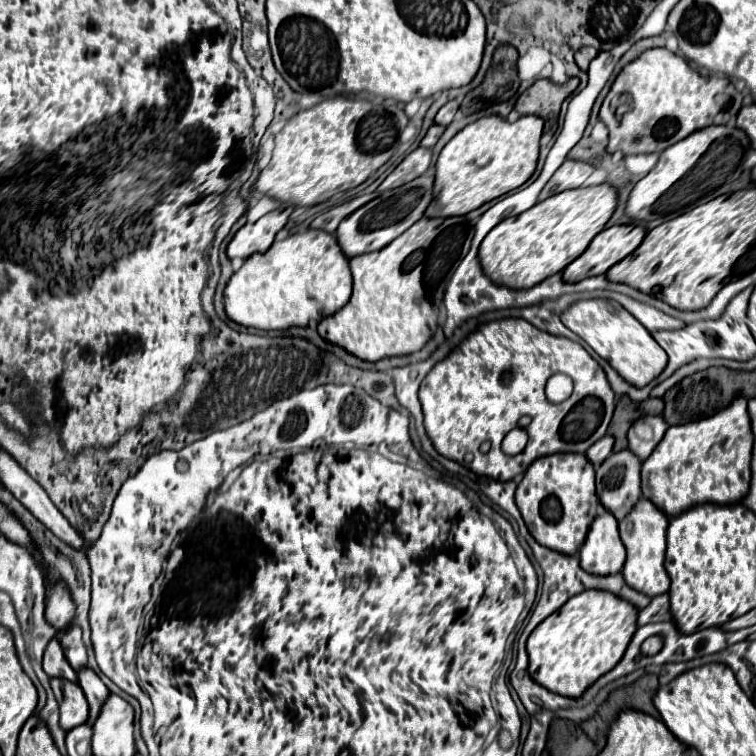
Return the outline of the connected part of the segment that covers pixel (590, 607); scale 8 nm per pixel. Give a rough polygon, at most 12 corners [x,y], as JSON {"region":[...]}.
{"region":[[585,590],[527,638],[529,676],[579,698],[617,666],[637,608]]}

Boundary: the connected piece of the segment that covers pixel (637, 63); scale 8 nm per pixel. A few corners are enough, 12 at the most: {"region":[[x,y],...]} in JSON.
{"region":[[651,48],[601,106],[607,152],[663,152],[743,96]]}

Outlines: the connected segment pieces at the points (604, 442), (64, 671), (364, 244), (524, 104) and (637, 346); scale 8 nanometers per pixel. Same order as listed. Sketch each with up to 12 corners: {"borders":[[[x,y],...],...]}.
{"borders":[[[603,436],[587,450],[589,462],[597,466],[611,454],[613,438]],[[53,638],[43,656],[43,670],[51,678],[77,682],[75,670]],[[433,178],[387,190],[339,224],[347,258],[381,250],[433,198]],[[537,80],[517,98],[521,116],[543,118],[545,132],[555,132],[561,104],[577,88]],[[579,300],[561,322],[625,382],[647,386],[665,350],[615,300]]]}

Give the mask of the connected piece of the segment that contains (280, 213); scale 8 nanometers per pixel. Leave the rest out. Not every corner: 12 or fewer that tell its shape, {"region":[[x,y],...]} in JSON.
{"region":[[277,208],[245,224],[229,242],[227,256],[263,254],[293,210]]}

